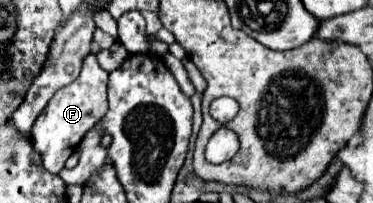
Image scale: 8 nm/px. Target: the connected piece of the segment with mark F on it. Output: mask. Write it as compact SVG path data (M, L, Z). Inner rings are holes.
M88 55L82 63L82 71L78 79L58 89L52 101L44 107L44 111L40 113L40 117L32 127L32 141L34 141L34 149L42 155L46 171L60 173L64 169L66 159L76 151L86 131L92 129L104 117L104 113L108 111L106 81L108 81L108 73L98 65L96 55Z

